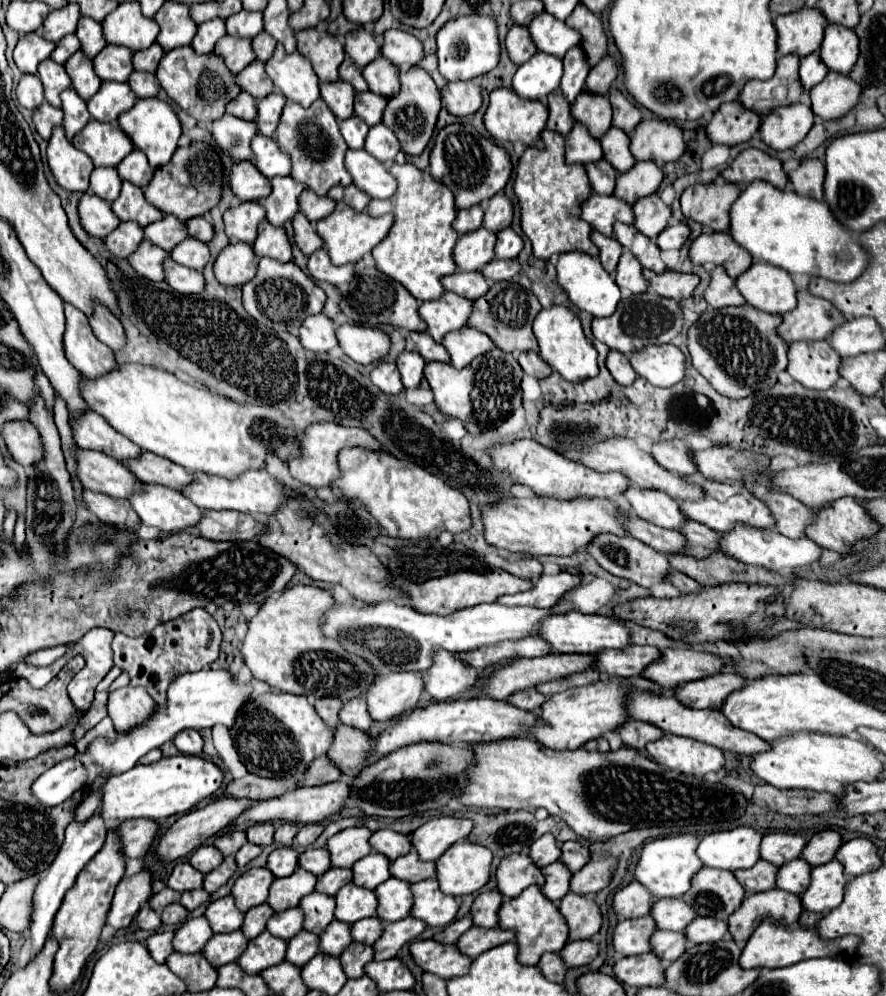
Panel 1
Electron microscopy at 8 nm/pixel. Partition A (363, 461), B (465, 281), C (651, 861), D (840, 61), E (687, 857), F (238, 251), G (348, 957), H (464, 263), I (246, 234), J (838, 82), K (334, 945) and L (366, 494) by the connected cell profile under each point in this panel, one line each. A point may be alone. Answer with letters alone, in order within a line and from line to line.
A L
B
C E
D
F
G
H
I
J
K

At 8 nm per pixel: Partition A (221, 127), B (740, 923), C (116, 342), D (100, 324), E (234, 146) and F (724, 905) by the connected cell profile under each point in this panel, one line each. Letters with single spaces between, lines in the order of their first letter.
A E
B
C D
F

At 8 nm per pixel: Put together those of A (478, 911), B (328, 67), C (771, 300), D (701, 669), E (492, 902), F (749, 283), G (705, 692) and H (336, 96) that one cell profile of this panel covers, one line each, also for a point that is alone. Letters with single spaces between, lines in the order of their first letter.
A E
B
C F
D
G
H

